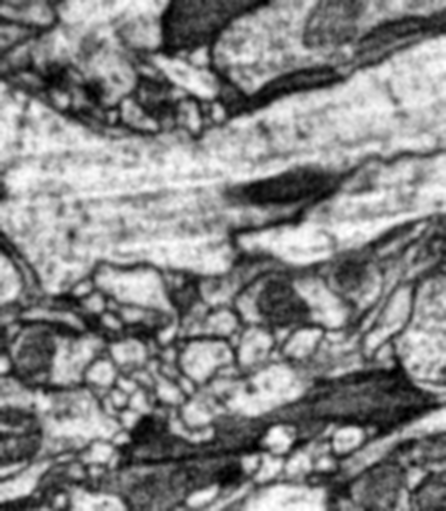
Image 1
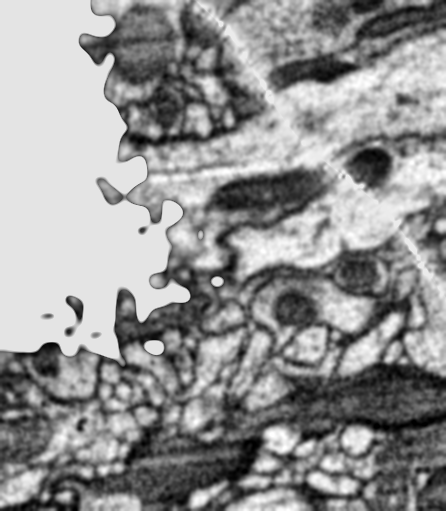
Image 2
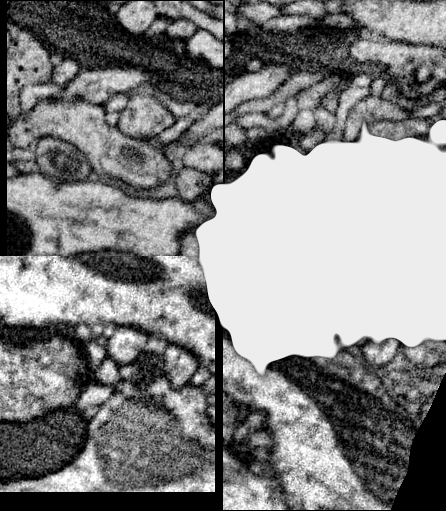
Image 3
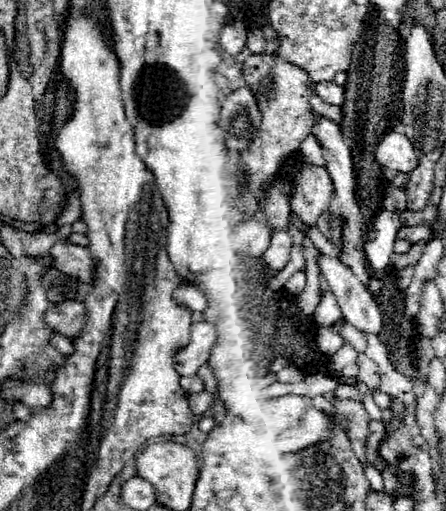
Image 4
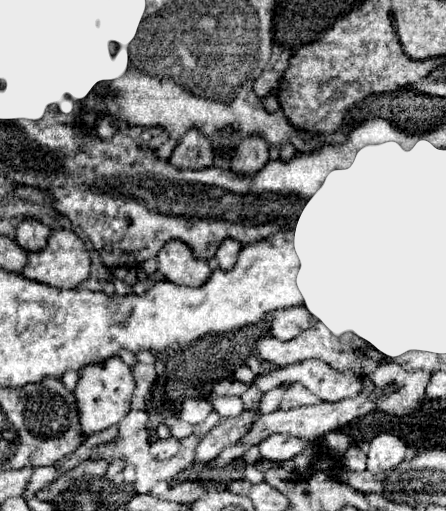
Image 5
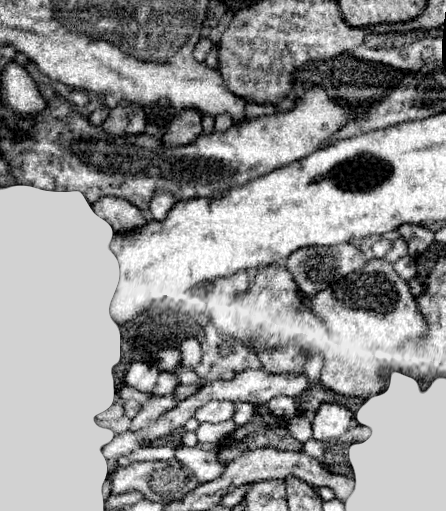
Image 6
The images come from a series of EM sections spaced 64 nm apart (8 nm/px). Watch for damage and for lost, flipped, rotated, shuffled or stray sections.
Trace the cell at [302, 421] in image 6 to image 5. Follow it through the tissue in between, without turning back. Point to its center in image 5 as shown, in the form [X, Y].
[355, 460]

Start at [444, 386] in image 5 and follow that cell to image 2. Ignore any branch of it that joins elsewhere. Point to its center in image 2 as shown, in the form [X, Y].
[395, 350]

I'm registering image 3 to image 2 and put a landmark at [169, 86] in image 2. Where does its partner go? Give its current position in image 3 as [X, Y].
[132, 394]

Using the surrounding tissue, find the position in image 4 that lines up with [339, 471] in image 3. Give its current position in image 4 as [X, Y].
[6, 482]

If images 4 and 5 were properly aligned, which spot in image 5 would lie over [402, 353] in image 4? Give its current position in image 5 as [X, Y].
[184, 482]

